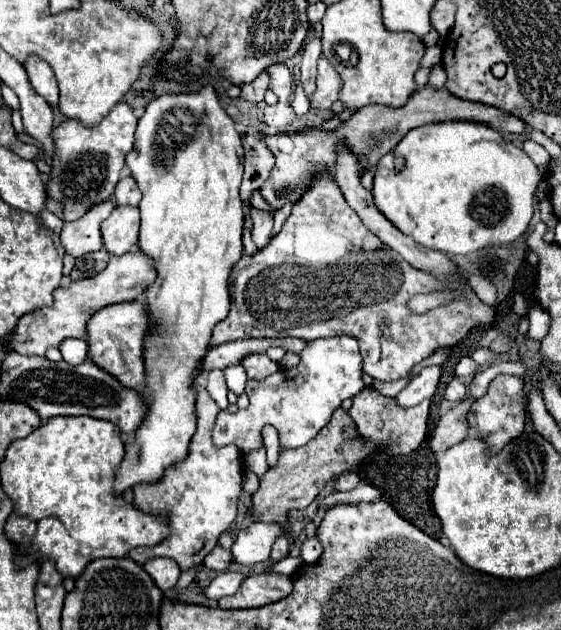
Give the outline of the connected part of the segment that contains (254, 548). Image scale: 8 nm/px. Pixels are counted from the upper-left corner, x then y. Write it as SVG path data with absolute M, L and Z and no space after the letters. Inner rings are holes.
M257 522L247 526L245 530L239 530L235 544L231 548L233 560L245 566L255 562L267 562L273 542L283 534L285 530L279 522L269 522L269 524Z

